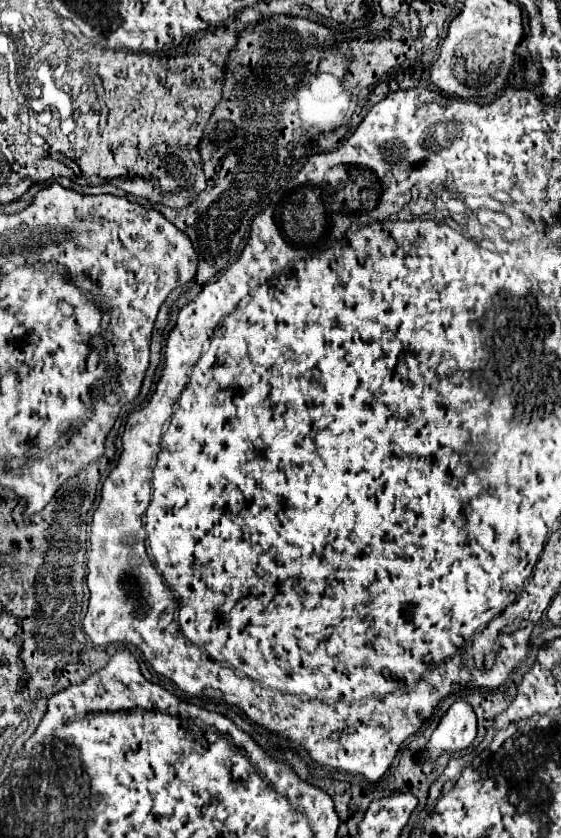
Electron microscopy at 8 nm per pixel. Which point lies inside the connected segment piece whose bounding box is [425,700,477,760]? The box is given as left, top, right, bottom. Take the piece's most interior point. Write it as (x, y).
(457, 729)

